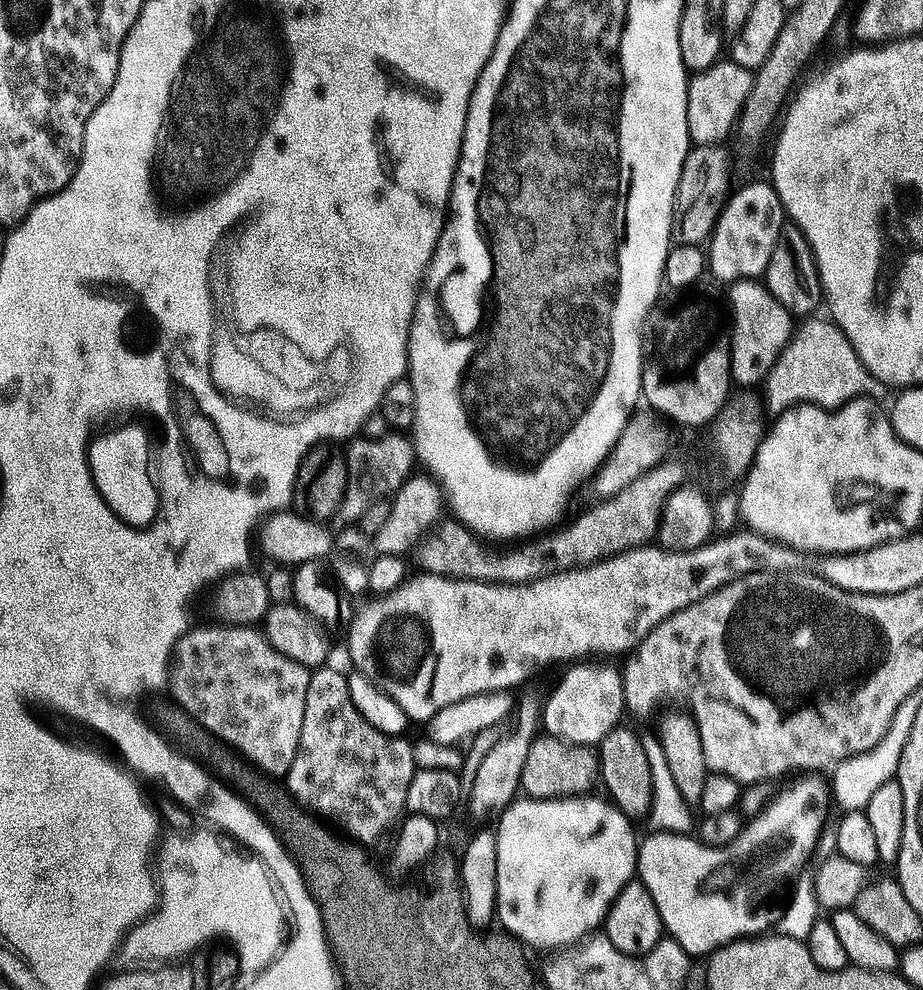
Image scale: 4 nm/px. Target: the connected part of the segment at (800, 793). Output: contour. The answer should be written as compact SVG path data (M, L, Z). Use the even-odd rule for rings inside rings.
M816 774L793 779L793 784L782 789L753 818L752 824L750 820L736 841L725 848L709 848L699 839L679 836L681 833L676 830L653 831L653 836L639 845L639 883L650 890L650 898L654 898L654 906L658 906L665 933L680 943L689 956L707 958L736 940L759 938L777 927L790 885L804 872L804 863L820 844L820 831L824 828L824 816L820 811L830 800L829 781L820 779L824 778Z

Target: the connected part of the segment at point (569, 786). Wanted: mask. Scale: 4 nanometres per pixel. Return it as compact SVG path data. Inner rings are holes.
M544 734L530 746L520 787L529 800L570 800L587 797L600 779L600 757L591 747L576 747Z

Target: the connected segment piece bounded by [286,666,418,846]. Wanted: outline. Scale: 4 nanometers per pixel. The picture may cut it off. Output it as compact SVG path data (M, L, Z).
M332 667L317 669L312 675L302 742L286 787L307 811L334 820L349 839L369 846L403 817L418 765L408 739L383 735L358 714L350 698L348 676Z

